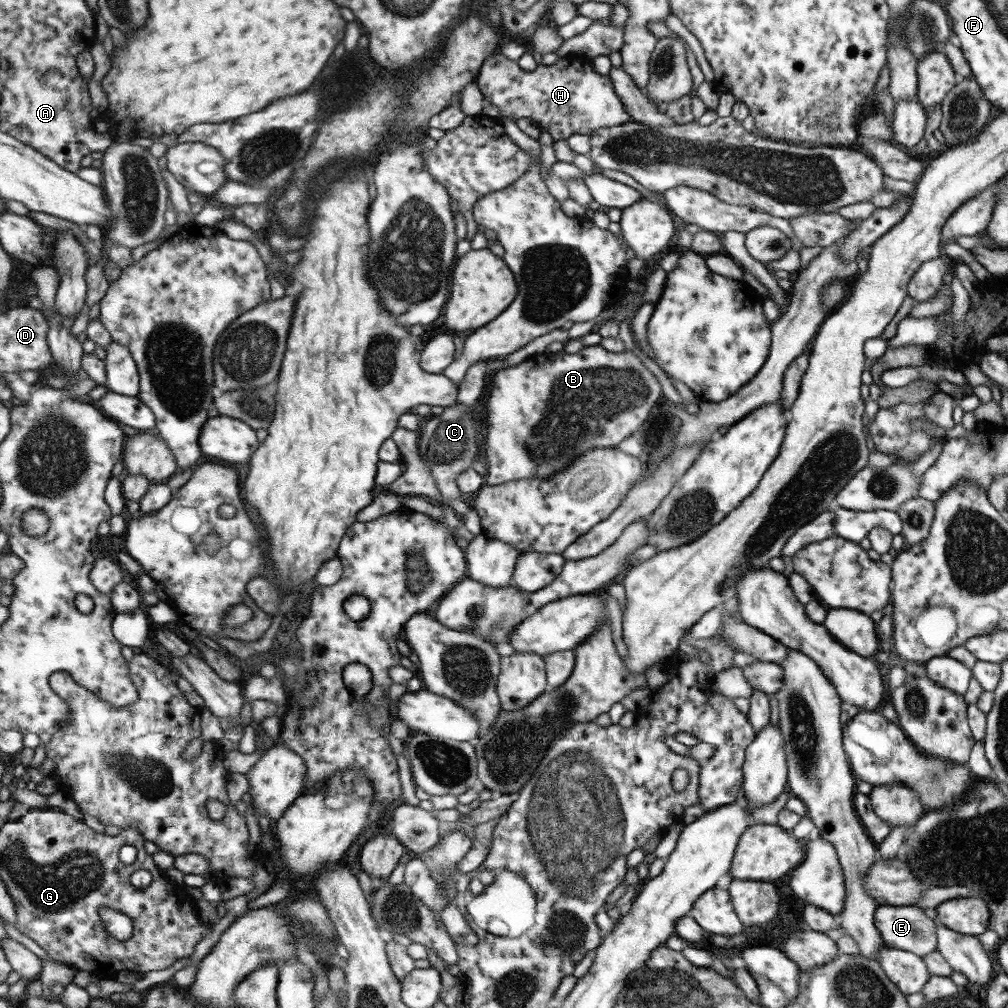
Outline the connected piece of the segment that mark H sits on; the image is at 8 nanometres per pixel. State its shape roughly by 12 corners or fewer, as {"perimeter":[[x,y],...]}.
{"perimeter":[[498,53],[476,84],[500,119],[554,140],[631,121],[592,59],[527,72]]}

